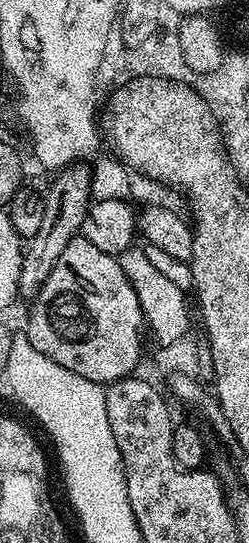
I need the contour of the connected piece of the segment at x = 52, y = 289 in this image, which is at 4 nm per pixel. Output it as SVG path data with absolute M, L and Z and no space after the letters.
M81 236L74 238L68 248L64 248L64 252L60 252L60 260L56 260L56 264L52 268L52 272L48 272L48 278L44 280L37 296L32 300L34 306L30 310L30 323L24 330L24 337L30 341L32 348L36 348L36 352L44 352L44 356L48 356L48 360L56 360L56 364L60 364L60 368L68 368L68 372L72 372L76 376L84 376L84 380L92 380L99 384L109 384L111 382L119 382L122 378L129 378L135 373L134 370L138 366L138 361L142 358L142 334L144 338L144 319L142 309L140 308L140 300L136 300L136 292L132 292L132 284L128 284L128 276L124 276L124 268L120 268L117 257L108 252L100 252L100 248L88 244L88 240Z

